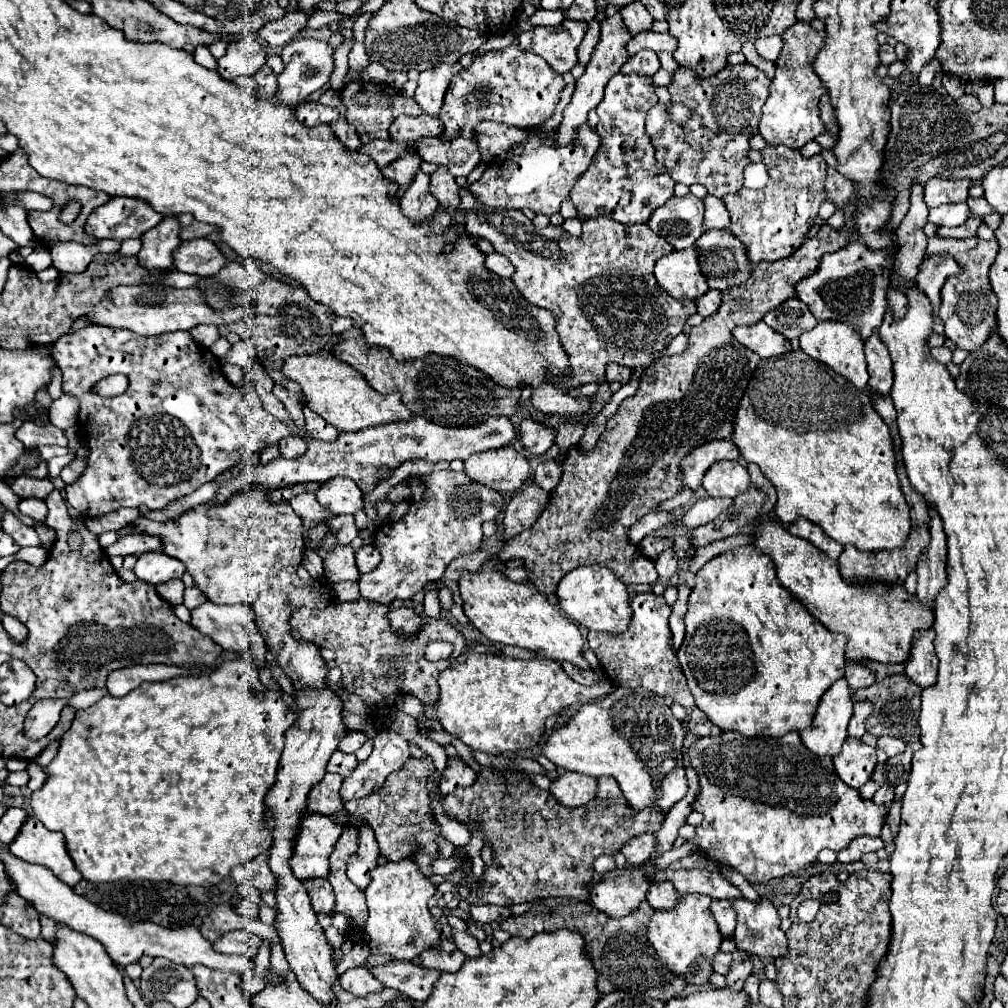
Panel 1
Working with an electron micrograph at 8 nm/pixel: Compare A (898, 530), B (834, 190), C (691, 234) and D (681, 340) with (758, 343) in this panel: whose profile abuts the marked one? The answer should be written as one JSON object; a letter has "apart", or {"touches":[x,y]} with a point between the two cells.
{"A":{"touches":[775,355]},"B":"apart","C":"apart","D":"apart"}

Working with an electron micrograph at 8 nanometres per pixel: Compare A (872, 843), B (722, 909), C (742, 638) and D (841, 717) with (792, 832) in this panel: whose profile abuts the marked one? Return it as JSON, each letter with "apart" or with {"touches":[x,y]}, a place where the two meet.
{"A":{"touches":[856,837]},"B":"apart","C":{"touches":[759,736]},"D":{"touches":[811,750]}}

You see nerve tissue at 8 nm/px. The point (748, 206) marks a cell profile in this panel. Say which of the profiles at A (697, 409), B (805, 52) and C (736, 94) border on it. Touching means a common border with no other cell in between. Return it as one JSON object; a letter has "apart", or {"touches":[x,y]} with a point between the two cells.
{"A":{"touches":[781,258]},"B":{"touches":[783,145]},"C":{"touches":[733,192]}}

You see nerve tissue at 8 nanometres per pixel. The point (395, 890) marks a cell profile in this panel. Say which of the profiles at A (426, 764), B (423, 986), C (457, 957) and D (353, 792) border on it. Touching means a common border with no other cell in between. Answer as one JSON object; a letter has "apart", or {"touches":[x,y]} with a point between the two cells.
{"A":{"touches":[413,861]},"B":{"touches":[406,959]},"C":{"touches":[426,949]},"D":"apart"}

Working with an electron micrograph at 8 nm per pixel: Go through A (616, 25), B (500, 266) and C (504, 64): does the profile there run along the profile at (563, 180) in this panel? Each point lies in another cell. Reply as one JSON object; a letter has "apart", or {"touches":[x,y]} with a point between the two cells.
{"A":{"touches":[573,142]},"B":"apart","C":{"touches":[533,125]}}

